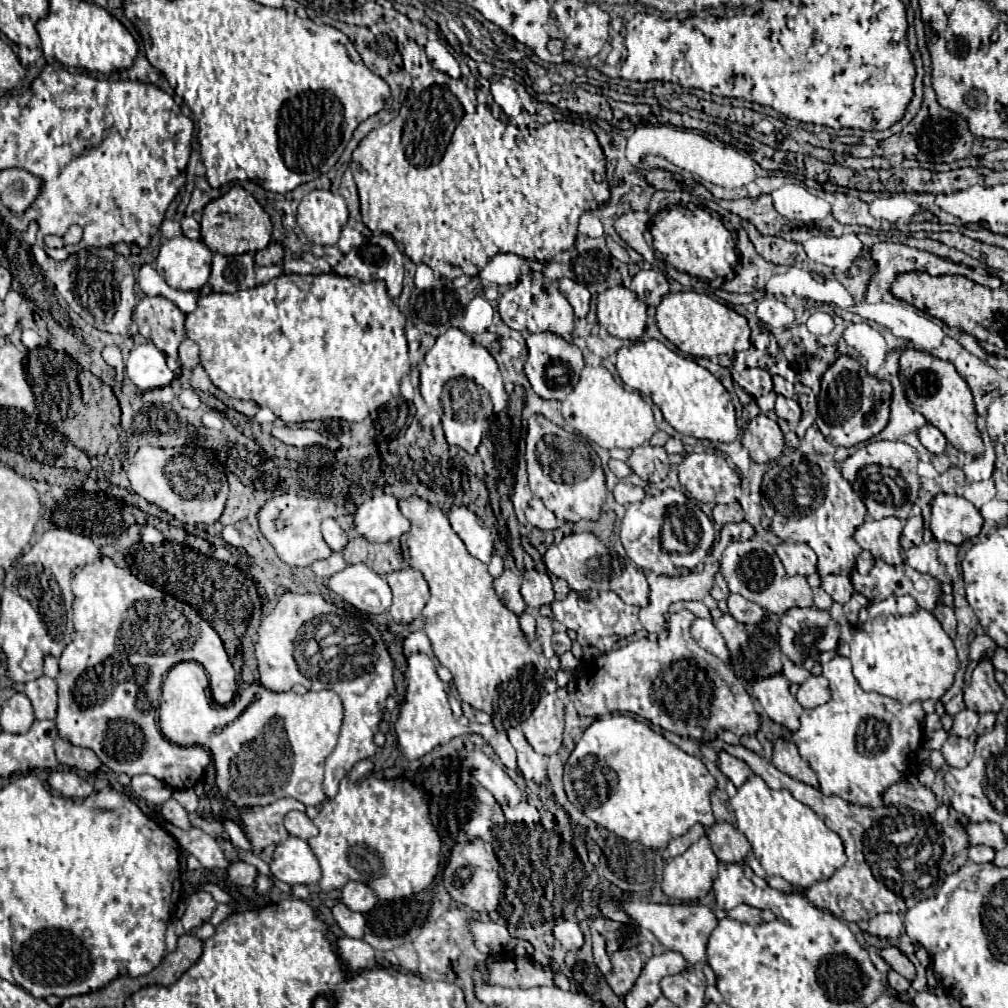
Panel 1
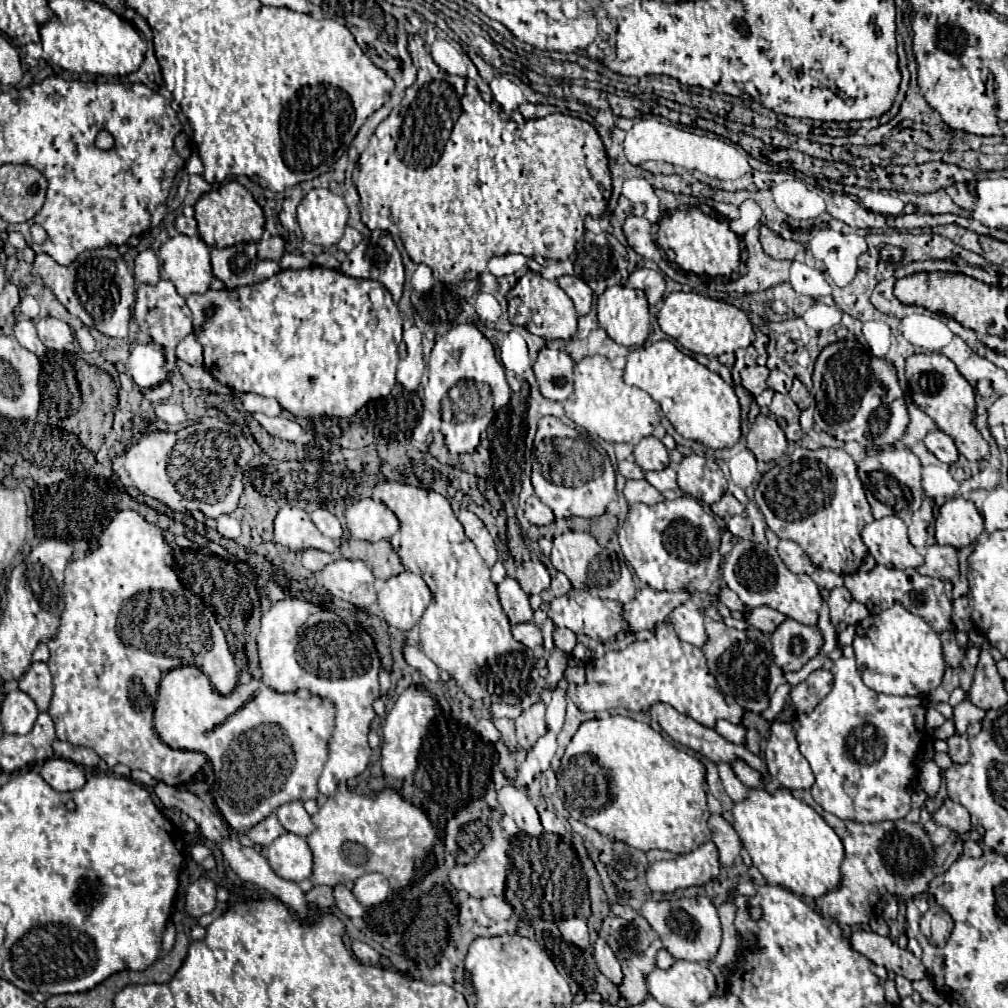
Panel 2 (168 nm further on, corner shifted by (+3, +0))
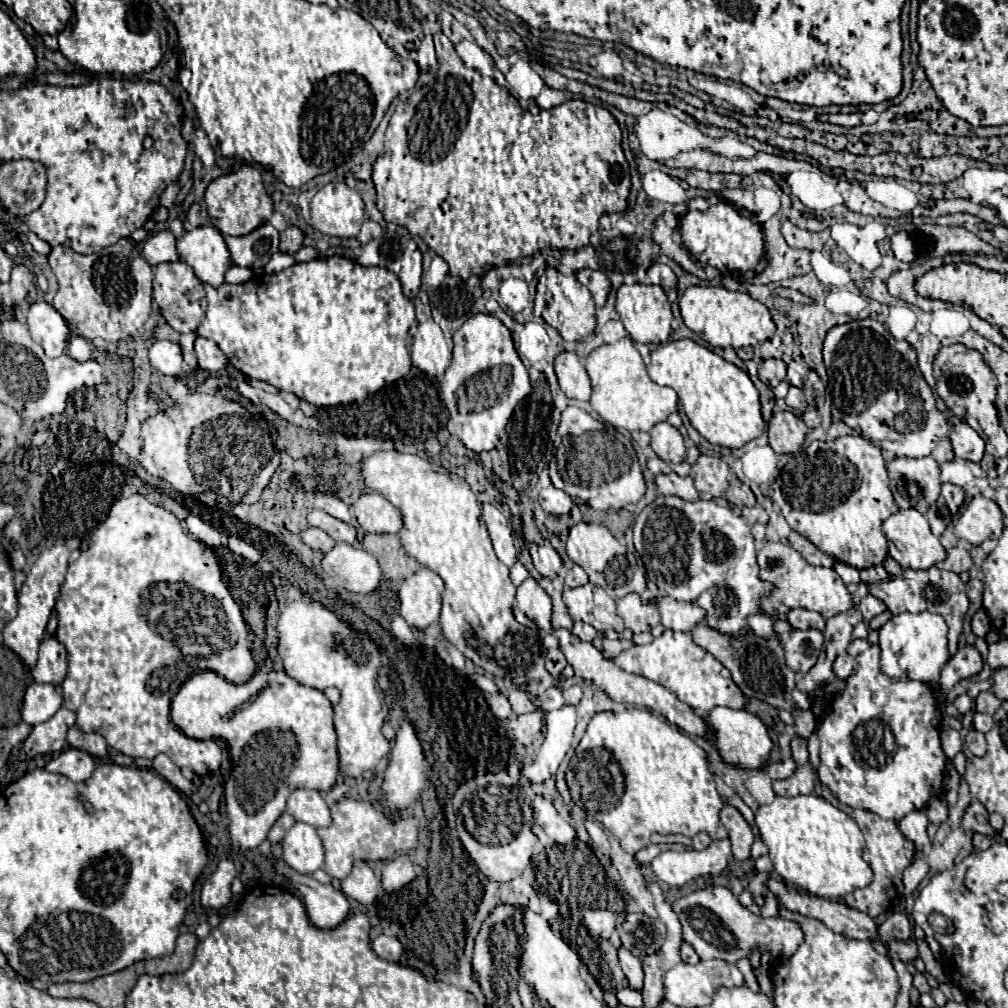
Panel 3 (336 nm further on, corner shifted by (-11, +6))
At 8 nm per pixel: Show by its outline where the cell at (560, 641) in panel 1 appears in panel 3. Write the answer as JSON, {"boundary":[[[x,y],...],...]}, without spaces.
{"boundary":[[[574,621],[574,627],[572,627],[572,633],[576,637],[580,637],[582,641],[592,641],[596,637],[596,629],[584,621]]]}

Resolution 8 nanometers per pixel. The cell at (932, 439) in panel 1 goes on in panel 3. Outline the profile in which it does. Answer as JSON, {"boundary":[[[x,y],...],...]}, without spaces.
{"boundary":[[[958,421],[950,427],[950,443],[956,457],[980,463],[984,453],[984,441],[968,423]]]}

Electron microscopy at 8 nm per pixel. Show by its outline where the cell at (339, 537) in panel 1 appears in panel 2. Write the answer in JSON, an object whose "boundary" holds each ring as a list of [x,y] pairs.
{"boundary":[[[316,509],[316,511],[310,513],[310,519],[312,519],[312,523],[314,523],[326,537],[330,537],[330,539],[334,539],[334,541],[340,541],[340,537],[342,537],[342,527],[340,527],[340,521],[338,521],[336,515],[332,515],[332,513],[326,511],[326,509]]]}

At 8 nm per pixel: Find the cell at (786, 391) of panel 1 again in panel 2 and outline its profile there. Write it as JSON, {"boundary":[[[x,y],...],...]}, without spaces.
{"boundary":[[[773,370],[767,379],[768,388],[775,392],[788,394],[793,383],[793,378],[787,376],[779,370]]]}

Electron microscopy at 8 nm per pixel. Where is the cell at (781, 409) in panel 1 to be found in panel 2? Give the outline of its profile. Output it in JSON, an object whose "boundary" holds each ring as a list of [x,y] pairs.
{"boundary":[[[774,393],[774,399],[770,403],[770,411],[778,417],[784,417],[786,421],[794,421],[801,413],[801,410],[797,405],[794,405],[794,401],[782,393]]]}

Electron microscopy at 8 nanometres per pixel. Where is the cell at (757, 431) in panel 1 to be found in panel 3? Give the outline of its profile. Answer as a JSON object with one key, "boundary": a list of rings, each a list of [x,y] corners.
{"boundary":[[[776,411],[768,423],[768,443],[777,454],[793,454],[806,439],[806,425],[792,411]]]}

